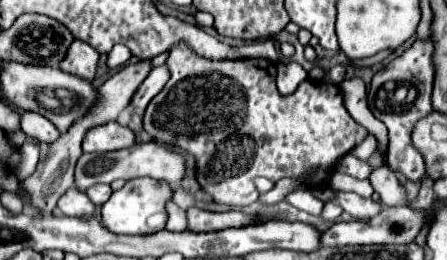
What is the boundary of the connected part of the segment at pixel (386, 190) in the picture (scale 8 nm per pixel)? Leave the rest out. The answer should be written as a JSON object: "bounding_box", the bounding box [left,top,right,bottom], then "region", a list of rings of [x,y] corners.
{"bounding_box":[369,166,407,206],"region":[[[387,166],[375,168],[373,174],[369,176],[369,182],[373,184],[375,192],[381,196],[381,202],[385,206],[405,206],[407,204],[405,186],[397,180],[397,176]]]}

